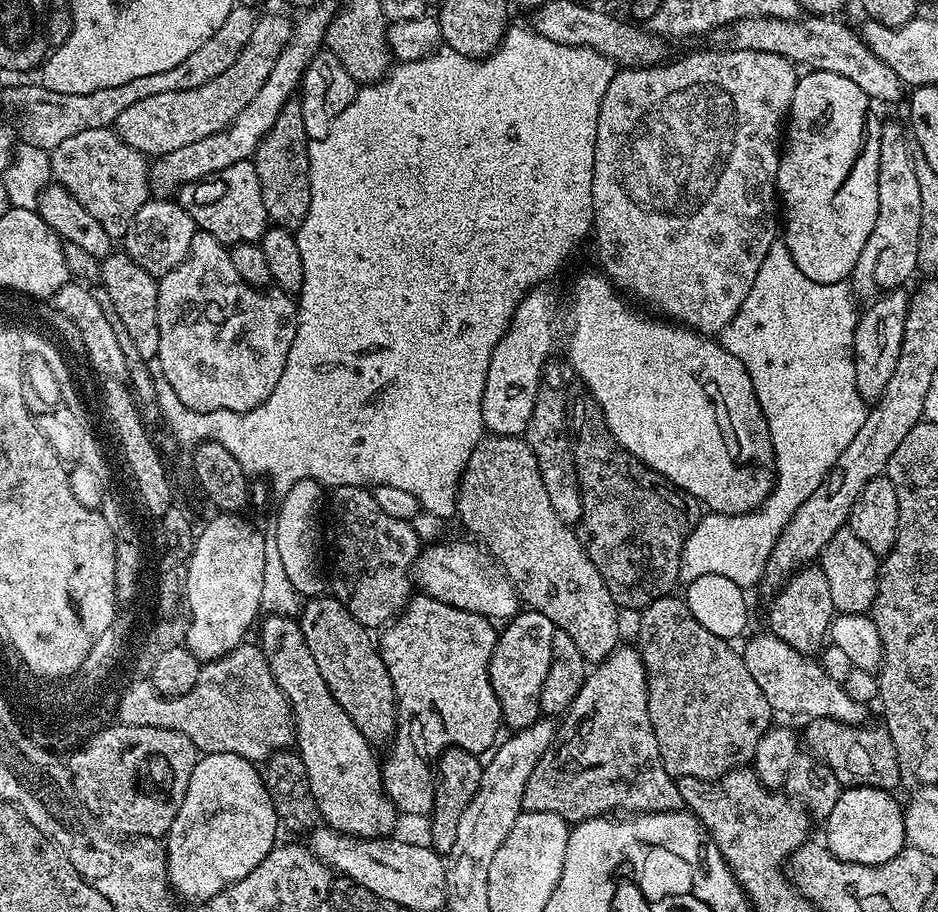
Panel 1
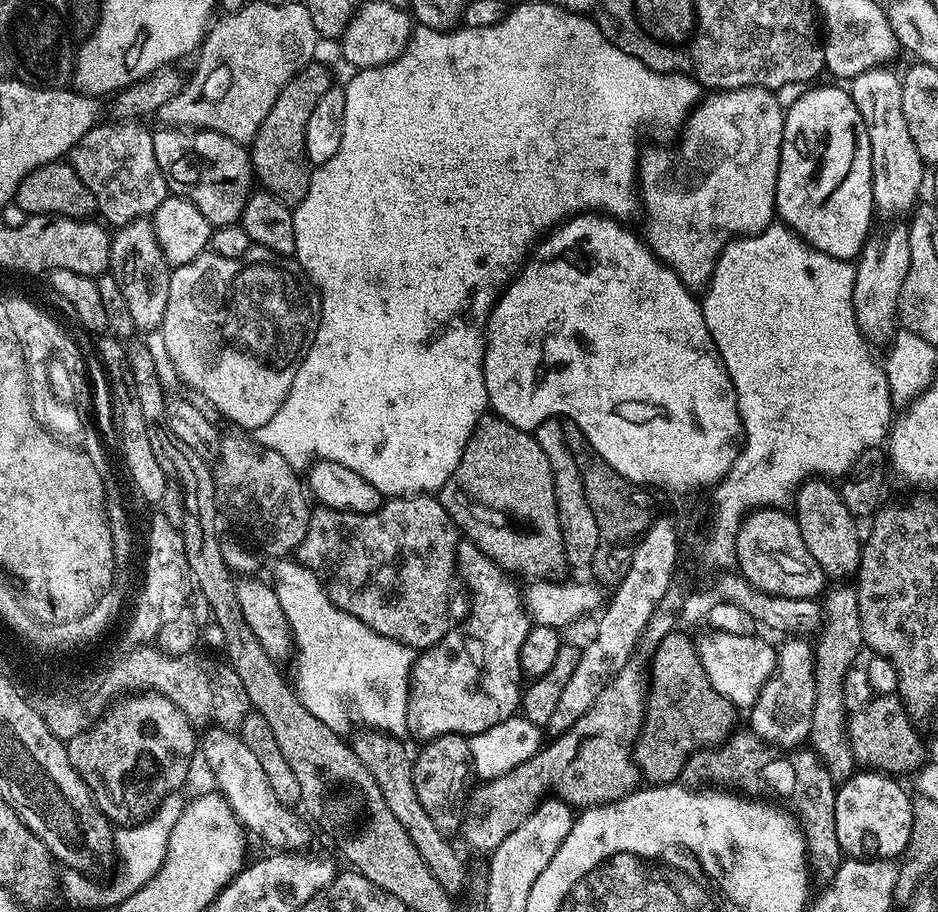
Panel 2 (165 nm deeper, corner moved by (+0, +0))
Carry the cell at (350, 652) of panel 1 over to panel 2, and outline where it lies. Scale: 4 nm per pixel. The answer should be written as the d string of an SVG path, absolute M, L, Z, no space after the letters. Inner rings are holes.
M384 734L377 736L379 736L377 740L353 739L351 746L358 754L358 758L362 758L366 770L374 774L374 782L378 782L378 790L382 790L382 798L386 798L386 806L390 806L394 818L398 818L406 834L410 834L410 842L414 842L418 854L422 854L422 862L430 866L430 874L438 878L438 882L447 892L456 894L456 891L464 884L464 864L460 861L459 854L452 849L452 844L448 841L451 839L440 832L438 826L434 826L434 822L430 822L430 814L426 814L422 802L418 802L418 794L414 791L412 777L413 757L410 752L408 756L407 750L400 745L399 739L389 738Z

